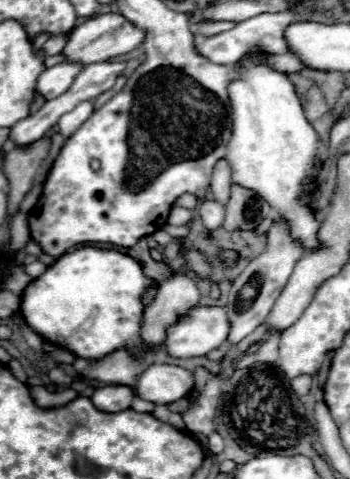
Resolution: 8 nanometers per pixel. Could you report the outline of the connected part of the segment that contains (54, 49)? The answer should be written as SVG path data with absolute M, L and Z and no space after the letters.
M59 34L59 36L53 36L53 38L49 38L47 40L47 44L43 46L43 50L45 50L45 54L59 54L63 48L65 48L65 44L67 44L67 34Z

